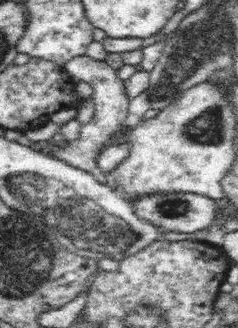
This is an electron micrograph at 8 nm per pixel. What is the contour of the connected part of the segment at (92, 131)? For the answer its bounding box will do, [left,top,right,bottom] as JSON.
[51,55,131,184]

